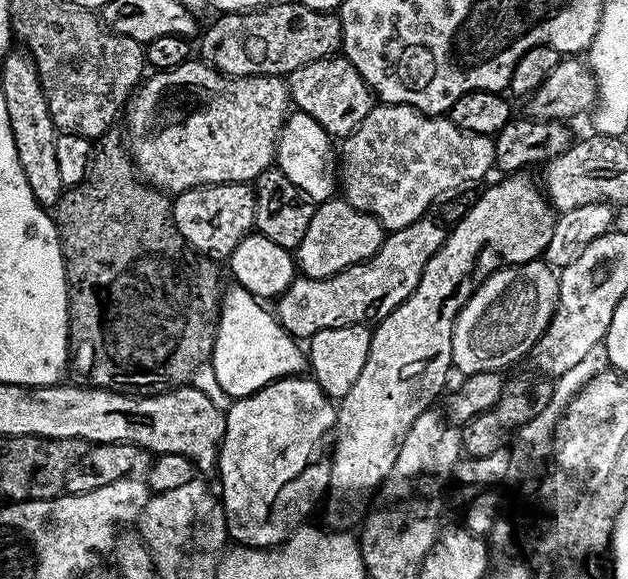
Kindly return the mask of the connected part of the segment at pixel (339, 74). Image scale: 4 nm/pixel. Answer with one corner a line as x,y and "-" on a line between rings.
344,55
316,59
316,63
304,63
304,67
296,67
296,71
288,75
288,92
293,108
297,112
312,115
312,119
316,119
316,123
320,123
320,127
324,127
324,131
334,139
345,139
376,104
376,98
366,86
360,71
356,71
356,67
352,67
352,63

